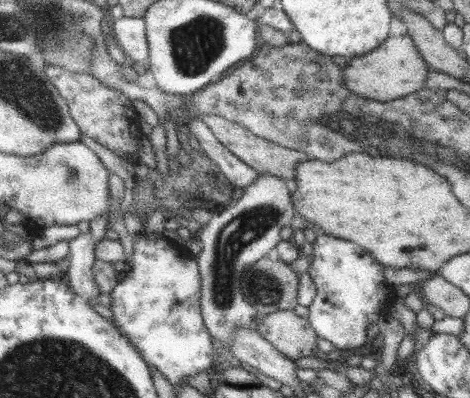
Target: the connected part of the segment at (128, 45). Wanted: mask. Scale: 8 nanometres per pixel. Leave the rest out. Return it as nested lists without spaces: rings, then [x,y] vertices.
[[[126,17],[110,21],[116,43],[124,51],[129,62],[143,64],[147,71],[152,69],[147,21],[144,17]]]

